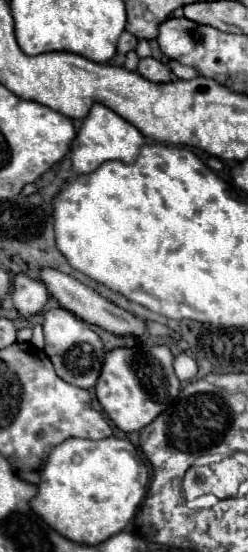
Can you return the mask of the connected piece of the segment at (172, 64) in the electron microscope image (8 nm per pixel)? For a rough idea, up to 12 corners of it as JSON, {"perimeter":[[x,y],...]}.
{"perimeter":[[176,61],[166,63],[178,79],[194,79],[198,73]]}

